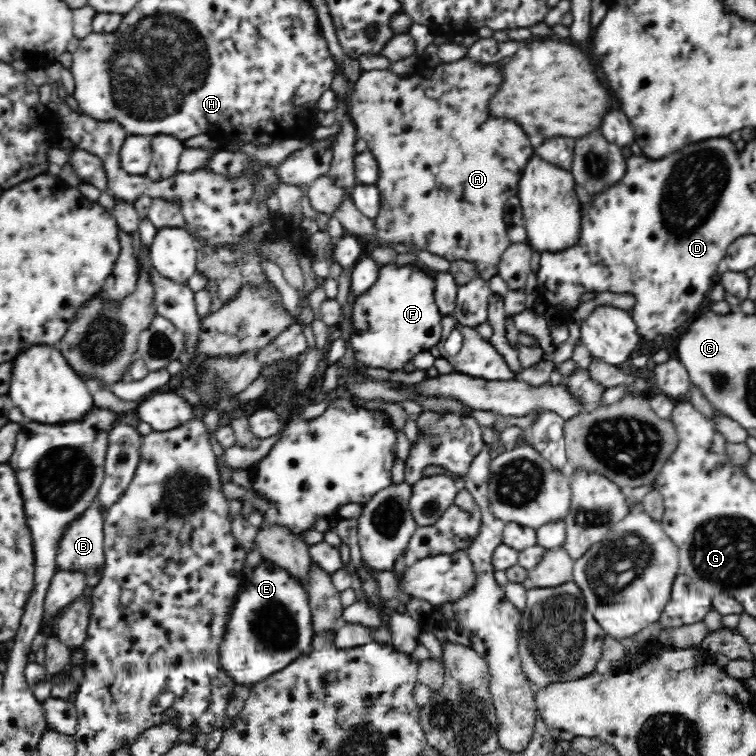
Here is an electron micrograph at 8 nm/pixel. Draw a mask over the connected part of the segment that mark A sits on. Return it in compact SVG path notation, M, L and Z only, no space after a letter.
M470 57L452 63L440 62L429 69L432 75L432 84L430 84L430 78L424 78L424 76L402 77L388 69L375 69L361 73L359 80L352 85L349 95L350 120L354 123L357 136L366 140L367 150L374 155L379 167L379 175L375 182L380 191L379 214L372 219L376 232L370 240L363 243L367 253L374 247L403 244L409 248L415 248L415 250L427 250L430 254L442 256L451 263L454 260L471 262L476 265L482 279L488 280L498 274L502 254L513 243L509 239L509 232L504 221L504 206L511 196L517 194L516 184L520 182L520 172L524 172L524 164L528 164L528 160L534 156L534 152L532 152L534 146L528 144L528 136L524 136L524 130L520 128L520 124L512 124L512 120L496 120L496 117L489 113L490 100L488 100L488 96L492 96L492 92L496 92L496 84L500 84L500 76L496 76L496 68L500 68L500 64L504 64L504 60L488 64L476 62Z

